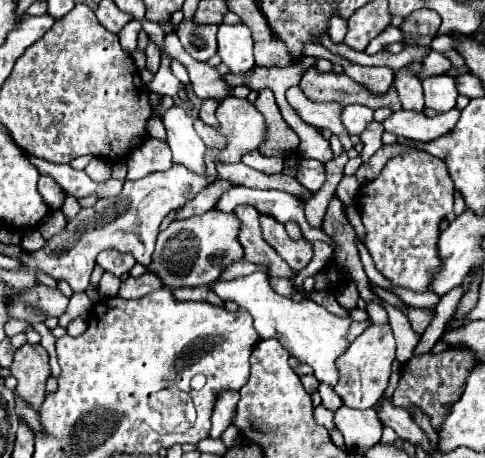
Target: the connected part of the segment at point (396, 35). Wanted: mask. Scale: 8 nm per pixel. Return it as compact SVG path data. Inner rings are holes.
M388 26L379 36L374 38L366 47L367 54L375 54L379 52L382 47L392 43L401 41L404 38L404 33L397 27Z

